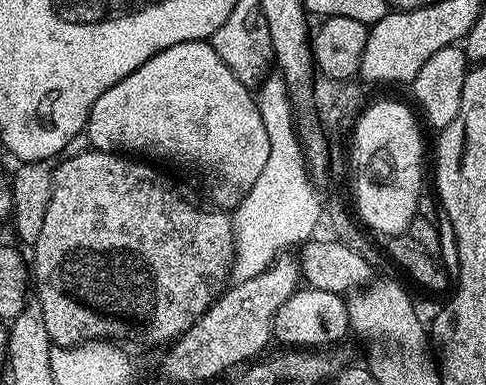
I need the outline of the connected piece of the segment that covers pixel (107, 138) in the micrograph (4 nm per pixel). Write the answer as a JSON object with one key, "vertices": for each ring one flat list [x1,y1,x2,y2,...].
{"vertices":[[207,40,173,44,173,48,165,48,157,52,157,56,145,60,141,68,113,84,113,88,109,88,99,97,97,104,93,104,85,131,94,149,124,156,142,156,147,160,160,158,183,170,196,170,203,181,204,192,215,201,212,203,221,208,238,206,249,188,257,184,269,161,269,136,261,120,256,95,237,80,233,72,229,72,225,60,217,56]]}

